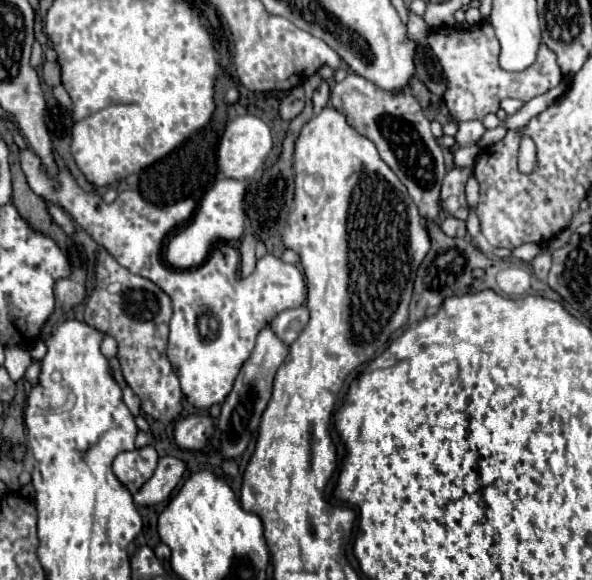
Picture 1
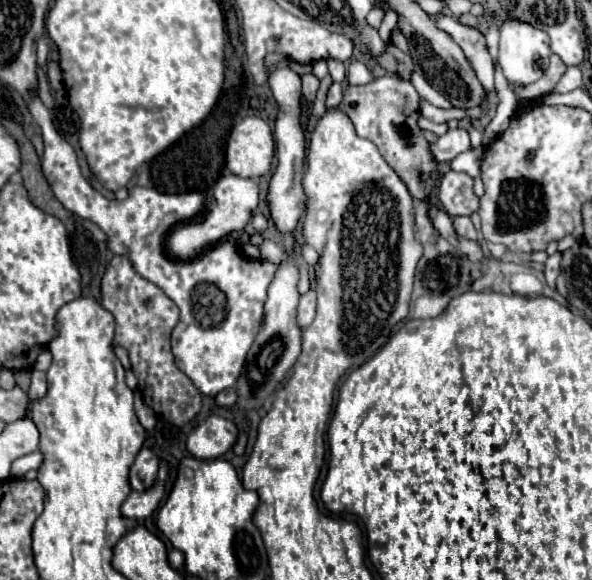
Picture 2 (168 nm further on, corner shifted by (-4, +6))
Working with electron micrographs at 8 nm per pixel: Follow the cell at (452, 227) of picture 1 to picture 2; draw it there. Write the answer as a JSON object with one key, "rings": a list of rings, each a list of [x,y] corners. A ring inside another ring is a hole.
{"rings":[[[454,217],[454,229],[458,235],[462,235],[466,239],[476,239],[476,229],[474,229],[470,217]]]}

